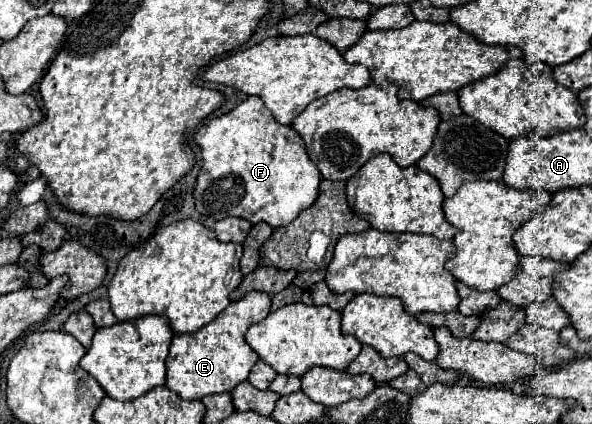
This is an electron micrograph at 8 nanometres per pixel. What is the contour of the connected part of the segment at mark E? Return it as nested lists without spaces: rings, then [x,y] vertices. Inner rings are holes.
[[[253,291],[247,293],[243,299],[229,303],[225,311],[221,311],[211,323],[207,323],[199,331],[175,335],[169,347],[165,385],[187,401],[203,399],[205,395],[233,391],[233,387],[247,379],[251,367],[259,361],[257,353],[249,349],[249,345],[245,343],[245,331],[249,329],[249,325],[265,319],[269,307],[271,307],[269,295]]]

